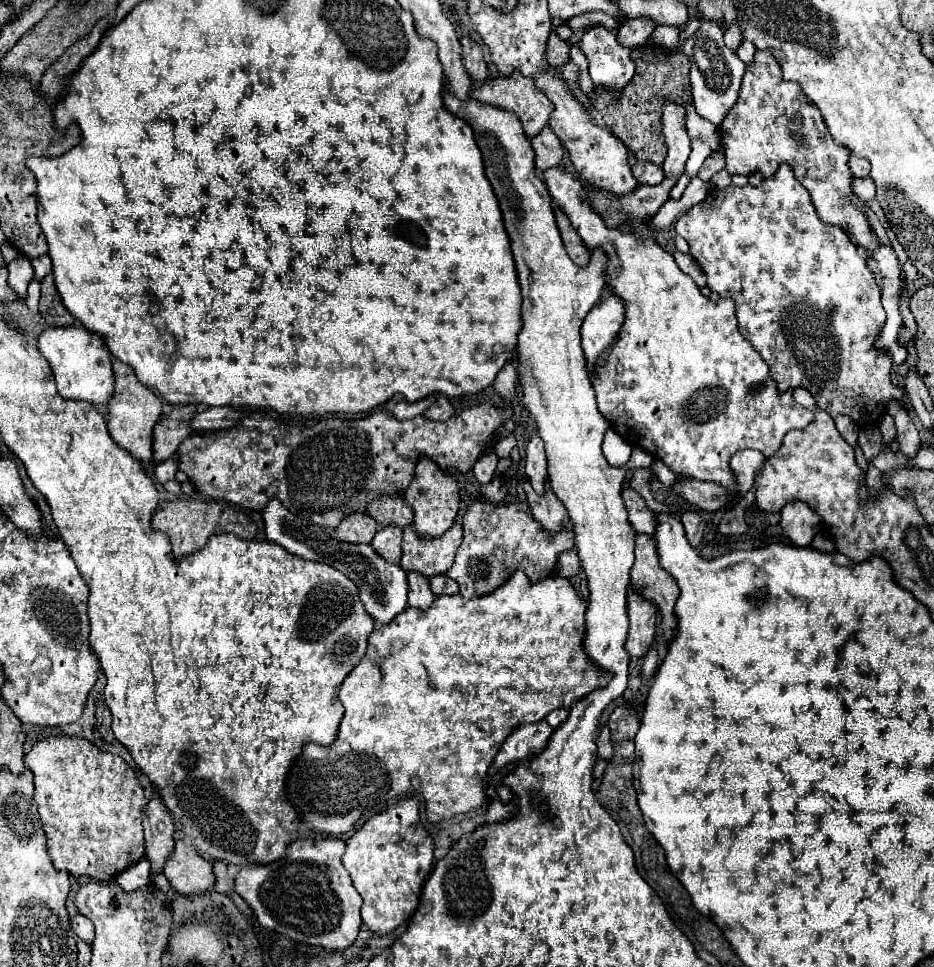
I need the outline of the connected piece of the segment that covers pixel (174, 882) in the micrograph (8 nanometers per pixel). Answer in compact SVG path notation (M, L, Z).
M176 839L174 855L166 861L164 875L170 885L182 895L204 893L214 887L216 875L212 863L196 853L196 849L184 839Z

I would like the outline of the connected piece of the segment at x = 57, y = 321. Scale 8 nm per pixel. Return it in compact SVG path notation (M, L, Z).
M46 275L42 279L42 297L40 297L40 315L48 325L74 325L76 319L64 307L58 289L54 285L54 277Z

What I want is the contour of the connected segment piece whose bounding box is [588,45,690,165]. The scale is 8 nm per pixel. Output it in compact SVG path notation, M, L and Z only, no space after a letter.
M642 45L632 51L636 63L634 79L616 95L608 95L608 91L596 89L588 99L602 113L604 123L612 129L612 133L634 153L638 161L652 161L656 165L664 163L666 147L662 137L662 105L664 99L672 99L686 107L690 95L688 71L690 63L682 53L668 53L656 49L654 45Z

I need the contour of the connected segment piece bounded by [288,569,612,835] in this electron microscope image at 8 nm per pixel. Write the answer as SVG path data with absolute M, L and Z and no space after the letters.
M518 569L502 587L498 587L490 595L474 597L470 601L462 599L460 595L452 595L452 597L442 595L442 597L436 597L436 601L430 609L418 611L418 609L408 607L390 625L372 631L368 637L366 655L352 669L352 673L346 677L346 681L340 687L340 701L346 707L346 713L344 713L344 719L340 723L338 739L330 747L308 743L304 747L302 755L296 759L294 767L290 769L288 797L290 797L292 805L298 809L302 821L310 823L314 833L340 835L340 833L346 833L352 829L352 825L360 819L364 809L370 815L376 813L376 809L380 813L380 811L388 809L392 805L392 801L396 805L400 799L412 797L412 795L420 797L426 803L426 817L430 821L452 819L454 815L460 815L460 813L466 813L474 807L480 807L484 803L484 787L482 787L484 777L486 777L496 753L500 751L504 739L510 735L510 731L514 731L518 725L524 725L524 723L542 721L550 711L554 711L558 707L568 709L572 703L580 701L582 697L586 697L594 689L606 687L610 683L612 673L594 665L592 659L584 651L584 645L582 645L584 643L584 629L586 629L584 613L586 613L586 603L578 597L576 589L572 587L572 583L566 577L556 575L556 577L546 577L542 581L530 583L528 577L524 575L524 571Z

